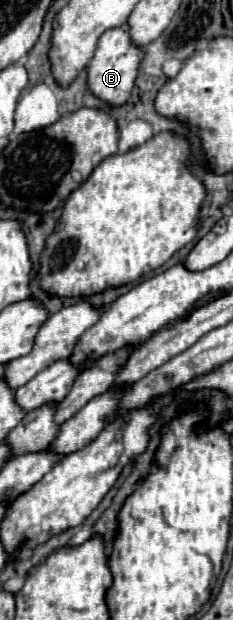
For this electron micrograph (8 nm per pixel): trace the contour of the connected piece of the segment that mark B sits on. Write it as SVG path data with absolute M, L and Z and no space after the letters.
M128 23L122 25L122 27L118 27L118 29L108 29L100 37L100 43L96 47L96 53L90 59L90 63L88 63L88 87L92 89L92 93L96 97L108 101L114 107L126 103L128 97L130 97L130 91L134 87L134 81L138 77L140 63L142 63L144 55L146 55L144 49L132 43Z

